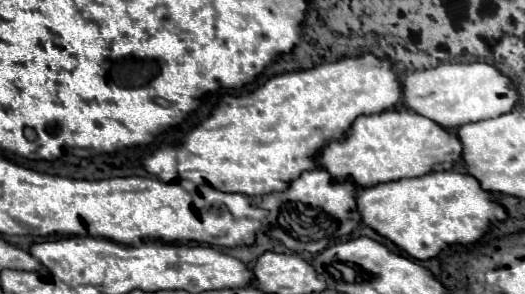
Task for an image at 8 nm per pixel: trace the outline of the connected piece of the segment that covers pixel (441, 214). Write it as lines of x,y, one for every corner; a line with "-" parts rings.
459,169
367,187
357,195
357,209
365,225
419,261
435,257
449,245
475,243
495,221
507,219
505,207
493,199
493,193
481,189
473,175

